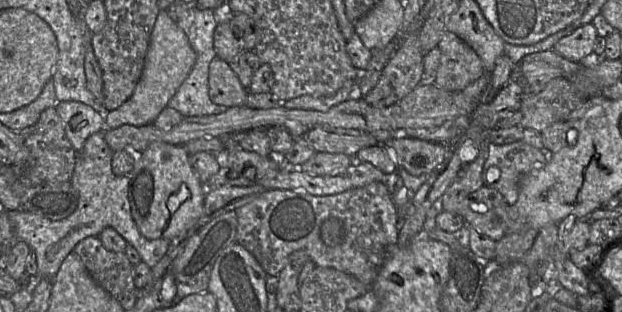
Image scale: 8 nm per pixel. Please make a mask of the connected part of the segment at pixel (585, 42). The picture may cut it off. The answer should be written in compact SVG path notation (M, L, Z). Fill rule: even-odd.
M583 24L558 40L553 50L567 60L579 62L593 53L596 37L593 24Z

